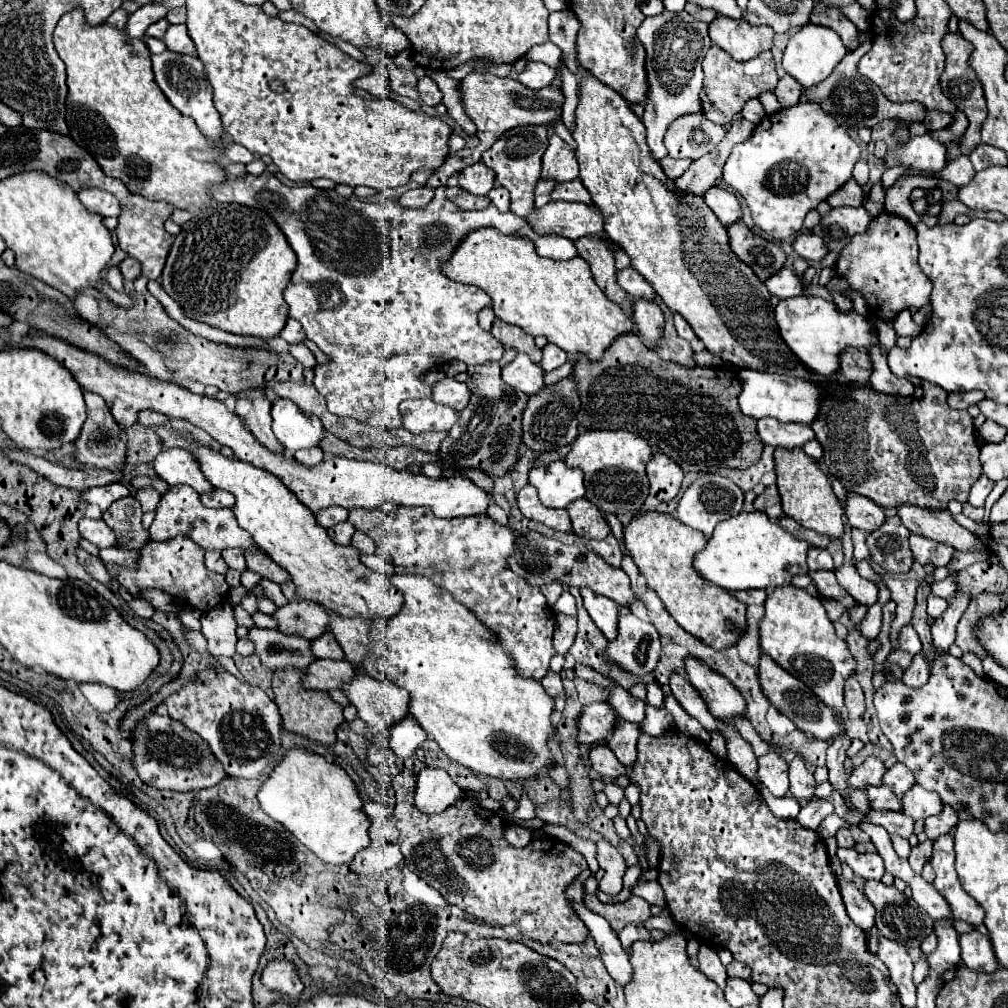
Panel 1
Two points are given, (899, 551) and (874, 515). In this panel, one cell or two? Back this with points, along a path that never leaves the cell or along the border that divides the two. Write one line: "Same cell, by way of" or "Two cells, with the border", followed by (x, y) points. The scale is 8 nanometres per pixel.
Two cells, with the border (866, 534), (871, 533), (871, 531), (874, 531), (875, 529), (878, 529), (885, 522), (886, 516), (888, 514)

